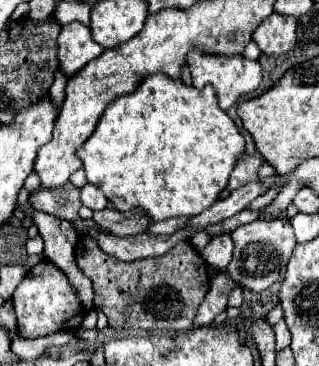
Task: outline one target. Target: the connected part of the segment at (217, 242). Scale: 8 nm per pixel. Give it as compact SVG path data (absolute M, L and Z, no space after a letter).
M220 234L220 236L214 236L212 242L202 250L202 256L214 270L220 272L220 270L226 270L226 266L230 264L232 250L234 250L234 242L230 234Z

